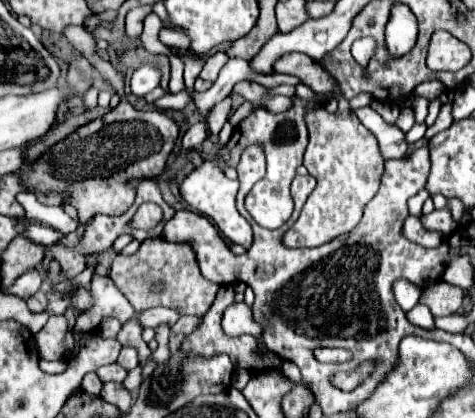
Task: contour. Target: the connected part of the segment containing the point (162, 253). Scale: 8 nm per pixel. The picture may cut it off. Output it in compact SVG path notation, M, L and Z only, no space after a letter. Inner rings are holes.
M149 238L141 242L139 250L133 256L117 256L113 260L113 268L109 276L115 282L115 286L125 294L125 298L133 308L141 312L155 306L167 306L183 314L203 316L211 308L219 290L219 284L213 284L201 276L197 268L197 258L189 248L189 244L173 244L163 238ZM157 280L165 282L163 294L153 294L149 291L151 284Z

